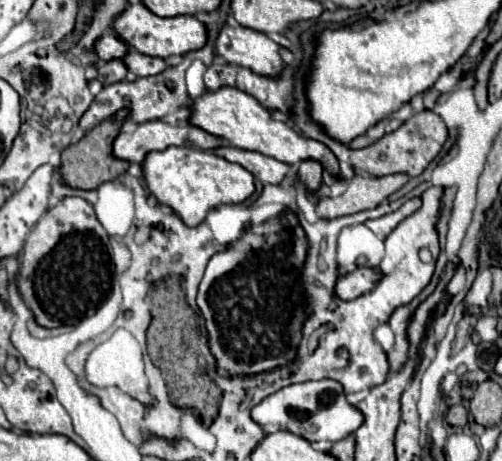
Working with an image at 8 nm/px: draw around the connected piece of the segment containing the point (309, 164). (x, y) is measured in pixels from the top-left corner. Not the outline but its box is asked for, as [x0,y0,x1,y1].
[298,159,322,191]

